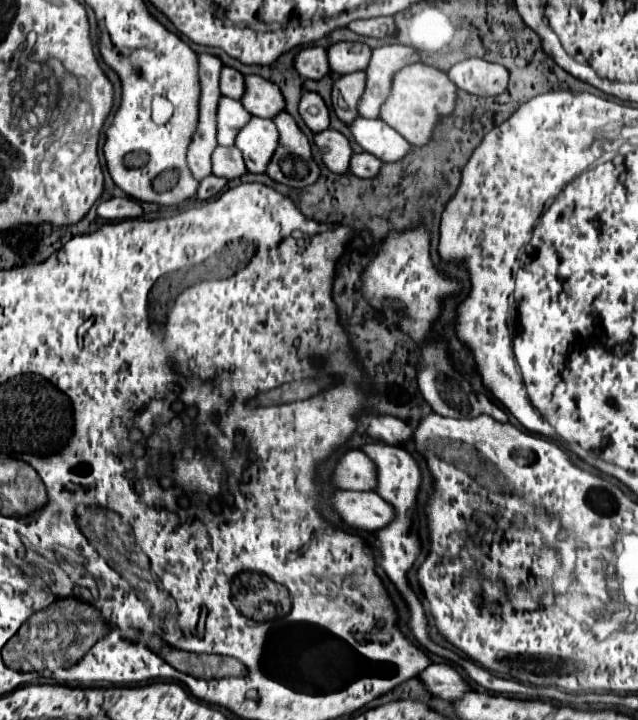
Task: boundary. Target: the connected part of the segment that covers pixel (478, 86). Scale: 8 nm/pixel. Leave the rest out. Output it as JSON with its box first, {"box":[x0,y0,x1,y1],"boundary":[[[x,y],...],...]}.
{"box":[451,59,509,95],"boundary":[[[467,59],[451,67],[451,81],[473,95],[501,95],[509,85],[509,71],[503,65],[483,59]]]}

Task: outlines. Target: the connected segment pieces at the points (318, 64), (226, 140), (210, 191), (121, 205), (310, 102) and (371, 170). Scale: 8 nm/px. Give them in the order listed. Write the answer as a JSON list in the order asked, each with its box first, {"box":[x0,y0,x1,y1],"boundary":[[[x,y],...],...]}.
[{"box":[295,47,331,79],"boundary":[[[307,47],[303,49],[295,59],[295,69],[305,79],[323,79],[331,69],[327,61],[327,51],[323,47]]]},{"box":[219,97,251,147],"boundary":[[[223,97],[219,101],[219,145],[231,147],[235,143],[237,133],[249,123],[251,113],[247,109],[229,97]]]},{"box":[197,175,227,201],"boundary":[[[209,175],[209,177],[205,177],[205,179],[201,181],[201,185],[199,185],[199,191],[197,191],[197,199],[201,199],[201,201],[207,201],[207,199],[215,197],[217,193],[221,193],[225,185],[227,185],[227,179],[223,179],[223,177],[217,177],[217,175]]]},{"box":[97,197,143,221],"boundary":[[[113,197],[103,201],[97,207],[99,217],[107,219],[107,221],[115,221],[115,219],[137,219],[143,215],[143,207],[139,205],[139,201],[131,199],[131,197]]]},{"box":[299,91,331,133],"boundary":[[[305,91],[303,97],[301,97],[301,103],[299,103],[299,113],[301,113],[301,117],[307,123],[307,127],[313,133],[319,133],[319,131],[329,129],[329,123],[331,123],[329,109],[327,109],[325,101],[321,99],[321,95],[311,93],[311,91]]]},{"box":[349,153,383,177],"boundary":[[[357,153],[351,159],[349,171],[355,173],[357,177],[375,177],[379,173],[381,165],[383,163],[375,155],[371,155],[371,153]]]}]

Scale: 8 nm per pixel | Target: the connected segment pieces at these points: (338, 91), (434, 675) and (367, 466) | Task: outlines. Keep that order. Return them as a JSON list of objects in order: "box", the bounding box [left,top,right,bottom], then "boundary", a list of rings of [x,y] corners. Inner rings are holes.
[{"box":[333,73,367,123],"boundary":[[[349,73],[333,83],[333,109],[341,121],[351,123],[359,117],[357,105],[359,105],[359,97],[365,91],[365,79],[367,77],[363,73]],[[339,97],[343,97],[343,107],[339,107],[337,103]]]},{"box":[419,663,473,701],"boundary":[[[433,663],[429,665],[419,679],[423,679],[423,683],[427,685],[427,689],[435,695],[439,695],[441,699],[447,701],[457,701],[459,697],[463,697],[465,693],[473,691],[471,685],[461,677],[461,673],[451,667],[449,663]]]},{"box":[333,449,377,491],"boundary":[[[351,449],[337,463],[333,481],[339,489],[373,491],[377,485],[375,463],[367,457],[367,453],[361,453],[361,449]]]}]

